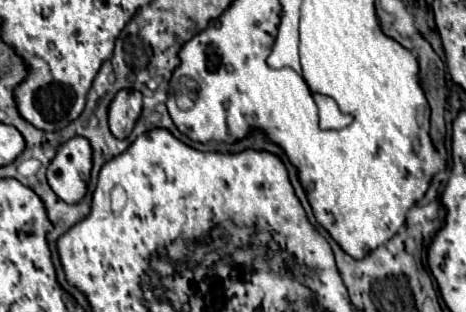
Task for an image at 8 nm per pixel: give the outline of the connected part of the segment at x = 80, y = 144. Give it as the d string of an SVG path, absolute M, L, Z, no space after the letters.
M73 137L61 145L55 159L47 167L47 181L51 189L65 203L79 203L85 197L85 175L93 167L93 149L85 137Z

